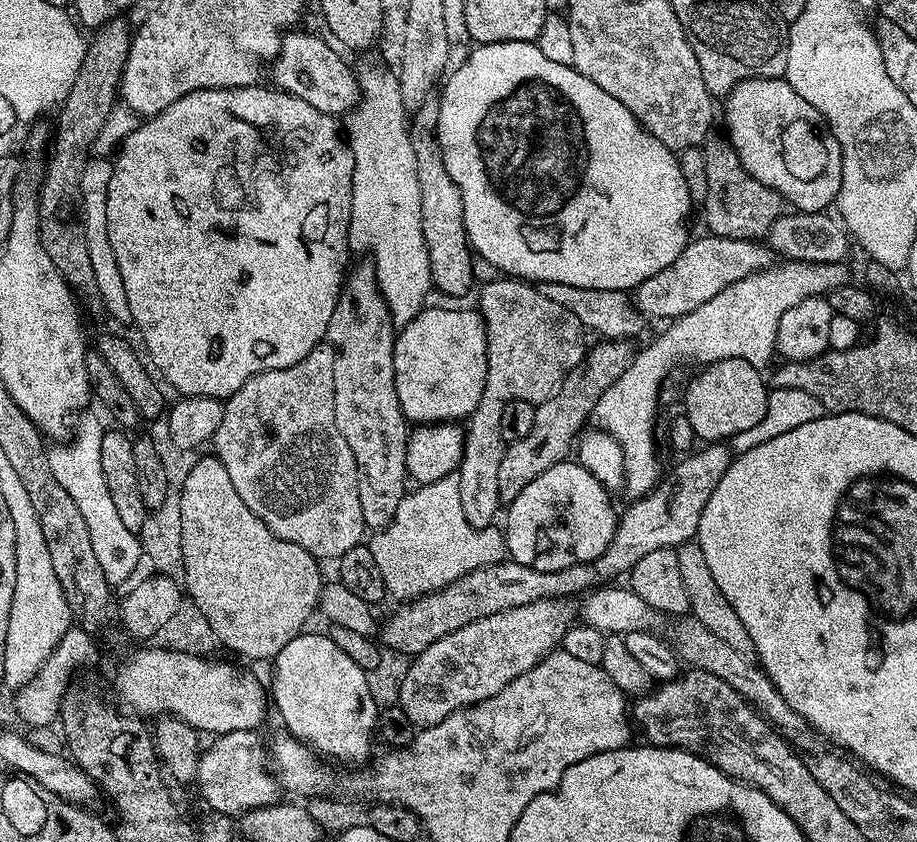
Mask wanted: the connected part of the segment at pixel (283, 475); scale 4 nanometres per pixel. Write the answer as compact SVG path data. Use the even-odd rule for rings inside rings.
M325 342L314 346L314 350L310 350L310 354L306 354L306 358L302 358L302 362L294 362L294 366L286 366L282 370L270 370L250 378L233 396L224 400L222 422L214 437L214 445L216 444L214 455L222 462L222 466L226 466L226 474L230 474L230 482L234 482L234 490L238 490L242 502L246 502L246 506L250 506L252 513L258 518L262 518L262 522L266 522L266 526L275 536L286 542L294 542L294 546L302 546L302 550L306 550L320 562L325 562L324 560L339 561L340 557L346 554L346 550L361 547L363 540L360 539L366 535L362 518L362 501L358 499L358 482L360 481L358 466L354 462L354 454L350 450L350 446L346 446L346 438L342 438L342 430L338 430L338 422L334 418L335 361L335 348Z

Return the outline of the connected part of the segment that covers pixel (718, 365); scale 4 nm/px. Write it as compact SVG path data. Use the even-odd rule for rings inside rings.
M726 358L701 367L696 380L688 384L684 392L683 415L688 416L696 440L700 442L728 442L732 437L742 434L750 426L762 421L766 413L769 385L755 368L742 358Z

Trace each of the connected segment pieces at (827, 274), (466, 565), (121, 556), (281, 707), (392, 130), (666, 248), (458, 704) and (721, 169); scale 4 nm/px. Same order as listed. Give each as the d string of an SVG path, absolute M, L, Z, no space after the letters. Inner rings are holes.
M780 262L775 266L767 268L764 272L758 274L750 274L750 278L742 278L738 282L734 282L730 286L726 286L724 290L718 294L714 294L714 298L710 298L708 302L702 302L700 306L694 310L685 313L684 316L677 316L671 321L672 324L665 330L661 336L656 336L643 349L637 351L636 356L632 359L632 365L626 370L626 374L622 374L622 378L618 378L618 382L614 382L614 386L610 386L602 394L602 398L598 398L598 406L594 406L592 411L591 423L595 425L599 431L609 432L617 442L622 446L622 454L624 455L624 488L629 492L629 497L639 498L645 496L646 493L652 491L656 487L662 476L662 468L660 472L660 456L656 453L656 403L660 400L660 383L675 370L676 364L683 365L688 362L688 352L696 352L696 348L728 348L728 324L778 324L782 322L782 314L786 314L786 310L790 310L790 306L798 306L798 302L802 302L802 298L810 298L811 296L824 296L829 292L833 292L836 288L840 288L843 284L849 283L847 267L844 264L801 264L799 262Z
M459 475L438 478L438 482L413 489L413 492L412 489L405 491L402 502L398 502L398 510L394 510L394 518L370 541L385 593L392 595L393 592L400 602L415 600L445 588L450 582L470 574L470 570L505 559L504 533L499 527L475 528L466 522Z
M92 410L85 411L75 421L74 435L64 442L69 444L56 449L53 447L48 453L48 461L50 470L54 470L54 478L58 478L62 490L74 498L90 530L90 543L94 546L94 555L98 557L98 566L102 566L102 574L106 574L106 582L113 586L123 586L126 578L130 578L134 566L138 566L142 551L139 535L126 530L126 525L122 523L110 499L110 490L106 490L106 478L102 478L102 438L105 431L105 425L100 425L99 418Z
M301 632L278 650L270 667L270 700L275 711L280 711L280 720L285 724L281 725L288 735L307 744L321 757L336 756L340 764L367 765L373 759L372 736L374 740L378 732L378 703L368 689L369 673L342 654L331 635Z
M384 68L359 69L358 79L360 101L346 116L346 143L354 158L348 247L372 255L369 256L370 262L376 268L376 281L392 315L392 323L403 326L424 311L424 299L427 298L428 291L433 291L434 288L430 258L422 234L422 193L418 190L418 166L414 163L414 150L408 137L410 112L402 102L400 81L395 71L387 72Z
M502 42L501 44L482 44L473 47L473 52L447 73L438 92L438 142L442 146L442 162L446 162L446 170L450 178L454 178L454 186L462 194L462 210L468 242L473 253L479 259L490 262L497 273L508 278L535 282L537 285L565 284L566 286L582 286L586 290L602 290L603 292L631 293L646 278L654 278L658 270L666 270L678 254L688 245L690 233L684 225L688 211L694 208L690 190L679 168L679 159L673 149L662 146L654 134L650 134L636 121L636 116L618 102L618 98L606 94L602 86L590 82L571 64L554 62L546 58L542 50L534 42Z
M563 598L530 602L530 606L514 606L510 610L478 618L478 622L470 622L470 626L462 626L462 630L454 630L454 634L446 634L446 638L438 638L438 642L426 646L426 650L422 650L409 663L412 665L400 680L398 707L417 729L423 730L442 722L442 718L451 712L471 708L486 698L498 695L510 682L514 682L514 678L529 672L563 641L566 630L574 620L572 603L571 599Z
M709 135L702 145L703 161L706 162L707 189L704 209L704 224L709 233L722 238L735 240L760 240L767 237L770 226L780 214L780 195L772 189L762 186L742 166L734 146L723 135Z

